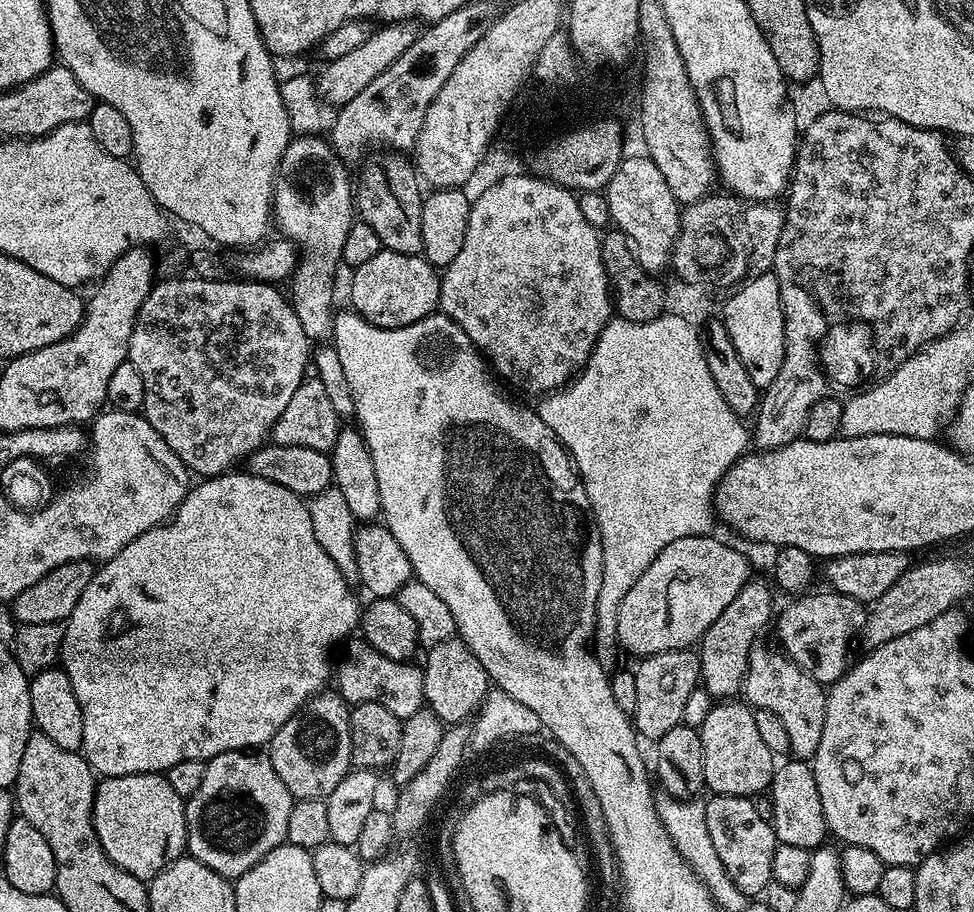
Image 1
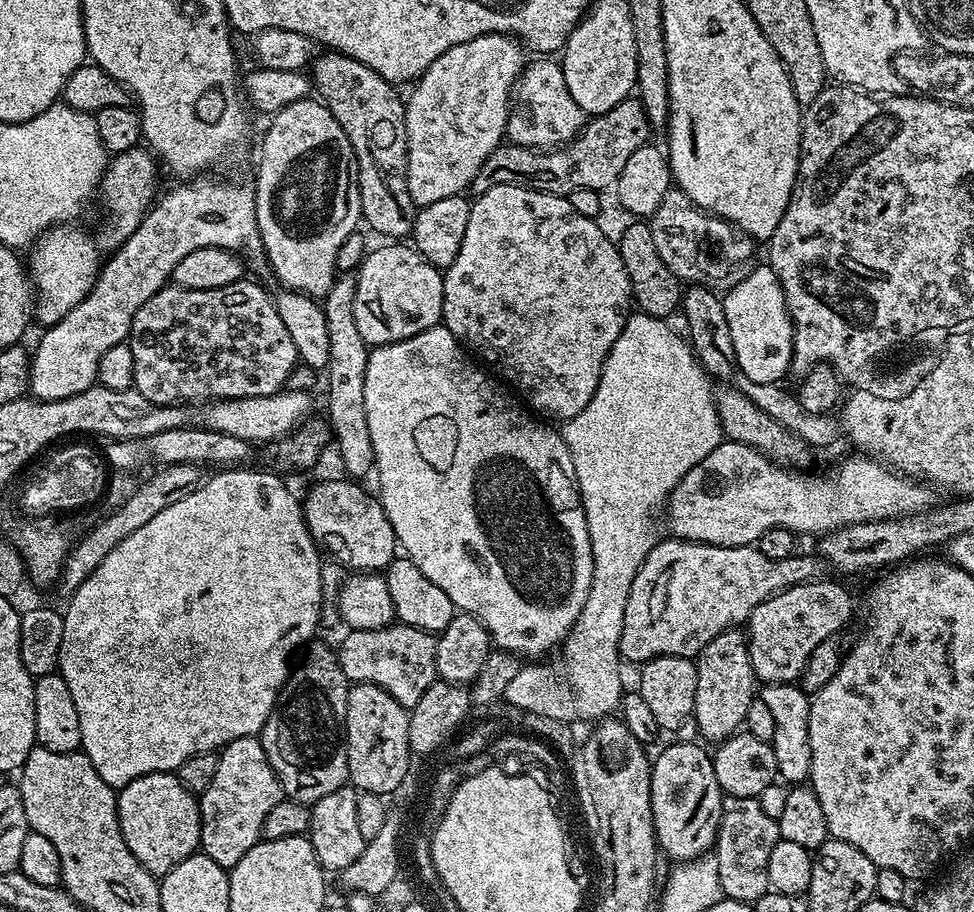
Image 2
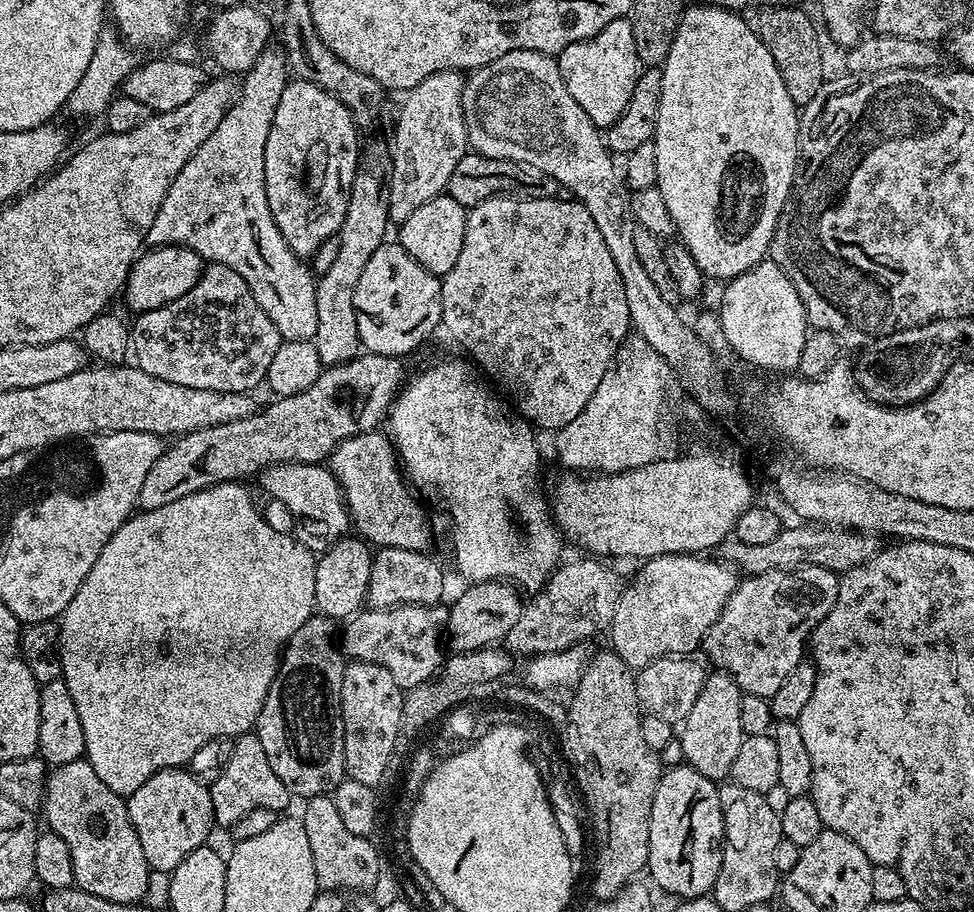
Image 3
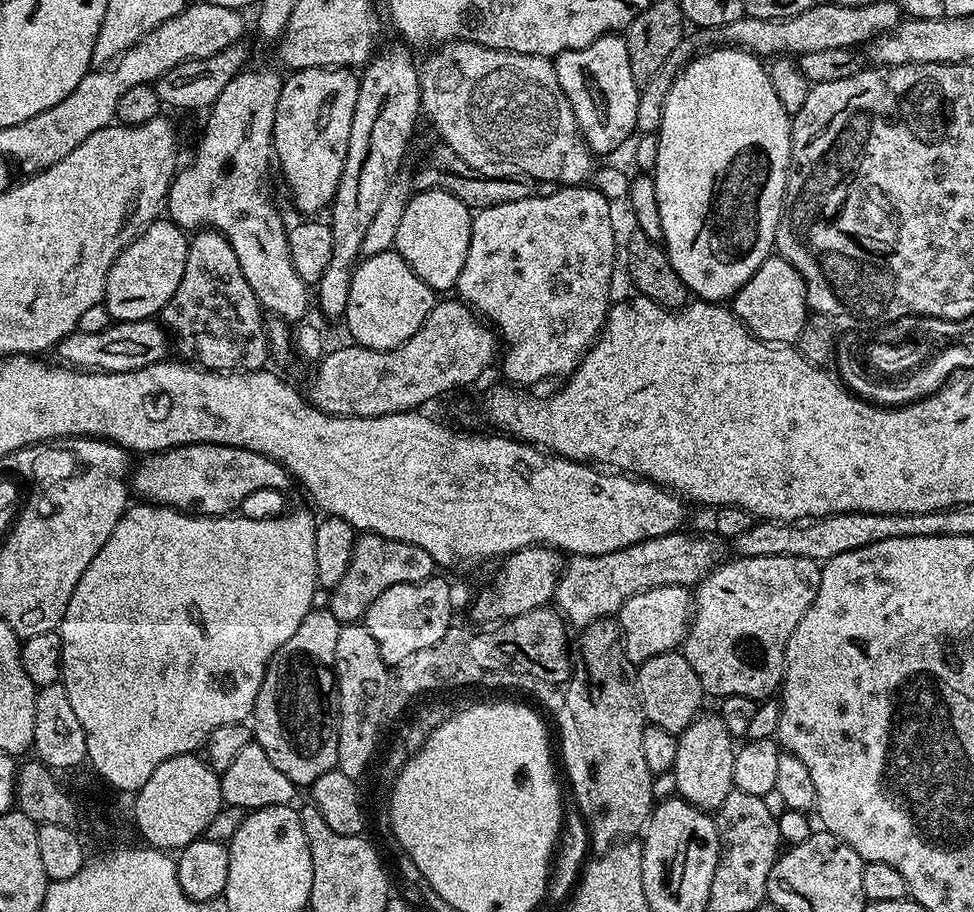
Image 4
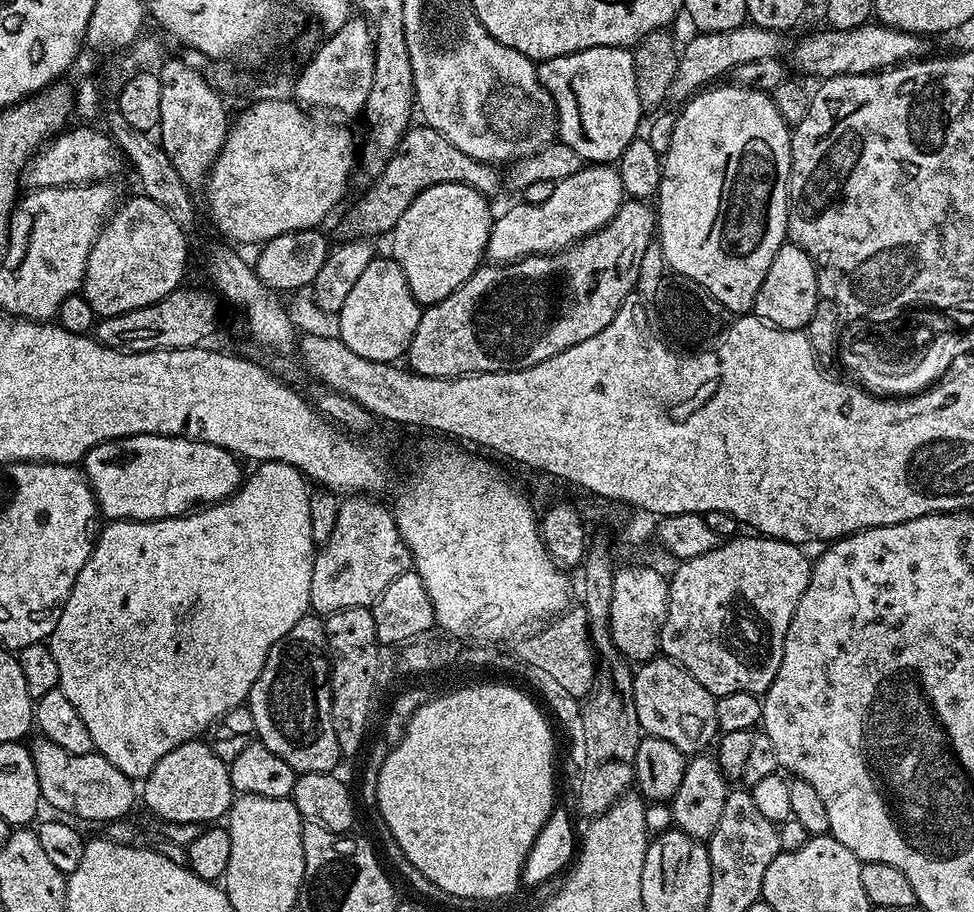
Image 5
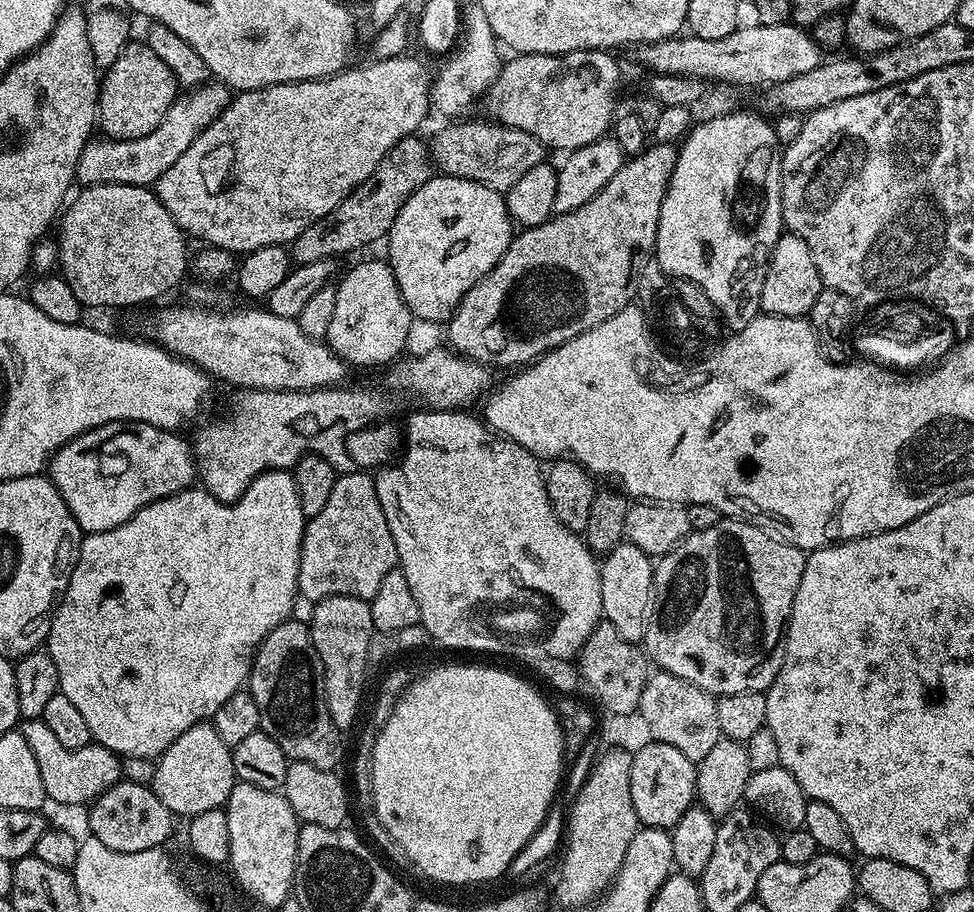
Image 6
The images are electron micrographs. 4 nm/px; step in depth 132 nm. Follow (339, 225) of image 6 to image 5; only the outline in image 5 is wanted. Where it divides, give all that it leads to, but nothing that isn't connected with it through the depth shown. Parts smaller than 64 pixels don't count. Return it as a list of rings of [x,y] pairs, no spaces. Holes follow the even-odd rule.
[[[427,126],[409,127],[408,131],[398,142],[396,152],[386,162],[380,176],[371,181],[372,184],[365,192],[364,197],[349,210],[340,224],[340,232],[345,241],[377,238],[391,233],[393,226],[406,214],[406,206],[422,194],[430,186],[439,184],[465,184],[478,190],[483,196],[492,198],[502,184],[502,176],[491,164],[483,164],[481,160],[470,158],[470,154],[462,154],[450,138],[442,138],[438,130]]]

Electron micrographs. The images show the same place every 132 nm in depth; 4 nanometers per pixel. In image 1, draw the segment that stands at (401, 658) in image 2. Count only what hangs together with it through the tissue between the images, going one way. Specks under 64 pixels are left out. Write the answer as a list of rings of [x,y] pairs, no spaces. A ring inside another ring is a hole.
[[[363,638],[349,639],[343,648],[344,657],[338,660],[334,668],[334,688],[339,692],[345,704],[355,706],[362,702],[378,702],[378,706],[386,706],[386,710],[390,710],[390,714],[394,714],[402,722],[406,718],[410,718],[410,714],[418,714],[418,710],[425,707],[424,673],[417,665],[415,668],[415,663],[390,658],[386,654],[374,650],[374,646],[370,646]]]

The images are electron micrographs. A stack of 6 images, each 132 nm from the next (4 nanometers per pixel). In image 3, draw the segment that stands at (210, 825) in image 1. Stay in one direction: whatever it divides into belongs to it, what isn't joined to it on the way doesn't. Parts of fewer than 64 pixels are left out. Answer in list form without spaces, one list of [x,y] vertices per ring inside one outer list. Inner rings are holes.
[[[255,734],[235,737],[230,762],[226,762],[226,770],[218,774],[218,778],[210,786],[210,791],[216,824],[224,827],[224,830],[231,829],[232,824],[245,814],[250,814],[250,810],[265,808],[274,810],[277,814],[283,813],[283,808],[287,806],[288,800],[290,801],[290,794],[282,778],[274,774],[270,761],[266,758],[266,750]]]

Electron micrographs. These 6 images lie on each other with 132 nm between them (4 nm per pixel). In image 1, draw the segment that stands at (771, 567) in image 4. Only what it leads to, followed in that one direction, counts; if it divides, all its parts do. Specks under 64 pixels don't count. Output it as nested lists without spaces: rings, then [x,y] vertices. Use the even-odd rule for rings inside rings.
[[[827,590],[828,592],[816,592],[801,595],[799,598],[793,599],[792,604],[788,604],[784,609],[779,609],[778,615],[774,620],[774,629],[776,628],[776,636],[779,647],[787,652],[788,657],[799,666],[802,671],[809,672],[819,684],[830,686],[835,680],[841,680],[844,673],[850,667],[850,659],[848,660],[848,647],[852,642],[861,635],[864,628],[866,608],[863,603],[854,598],[850,598],[846,594],[835,590]]]

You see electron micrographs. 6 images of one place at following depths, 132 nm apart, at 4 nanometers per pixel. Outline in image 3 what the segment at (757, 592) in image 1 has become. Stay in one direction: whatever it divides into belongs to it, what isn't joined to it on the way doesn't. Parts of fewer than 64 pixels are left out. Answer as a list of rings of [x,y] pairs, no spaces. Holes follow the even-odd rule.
[[[709,671],[704,677],[702,694],[698,694],[694,707],[690,709],[690,714],[686,714],[679,729],[684,763],[710,780],[724,782],[732,775],[734,757],[745,738],[738,707],[741,695],[739,686],[725,672]]]

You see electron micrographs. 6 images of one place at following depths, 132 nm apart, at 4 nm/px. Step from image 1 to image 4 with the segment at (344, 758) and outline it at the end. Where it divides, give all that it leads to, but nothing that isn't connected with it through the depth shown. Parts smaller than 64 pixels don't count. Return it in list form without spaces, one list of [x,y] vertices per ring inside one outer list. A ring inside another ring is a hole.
[[[316,606],[302,618],[298,630],[270,658],[258,698],[252,707],[250,727],[255,743],[266,750],[270,762],[290,778],[297,786],[310,786],[322,774],[333,771],[338,762],[338,730],[340,717],[334,711],[334,693],[336,691],[336,673],[334,671],[334,650],[338,647],[338,634],[342,625],[327,607]]]

